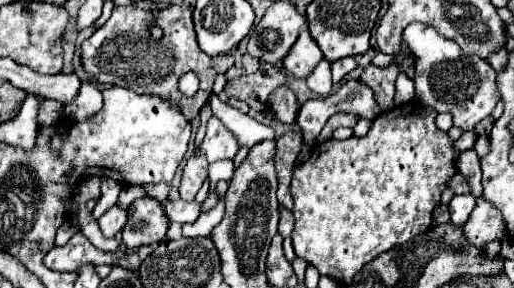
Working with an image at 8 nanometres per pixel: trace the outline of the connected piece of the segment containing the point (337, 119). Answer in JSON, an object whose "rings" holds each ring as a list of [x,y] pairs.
{"rings":[[[336,113],[328,119],[328,123],[324,125],[322,129],[322,141],[328,141],[332,139],[332,131],[338,129],[338,127],[354,127],[356,123],[356,117],[354,115],[348,115],[348,113]]]}

